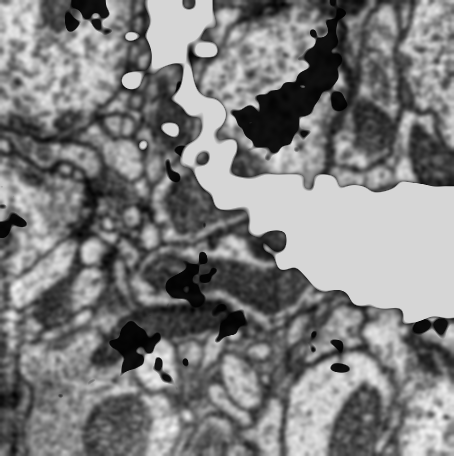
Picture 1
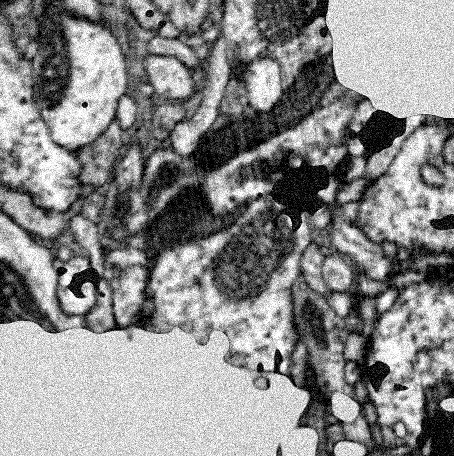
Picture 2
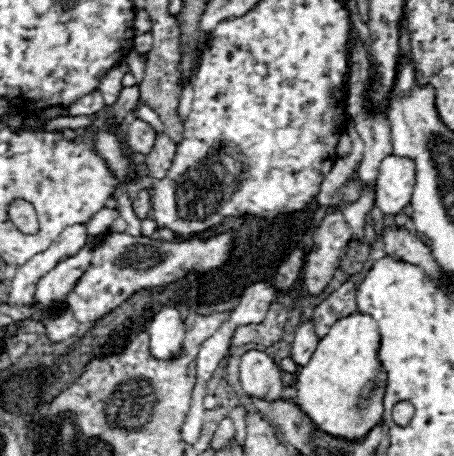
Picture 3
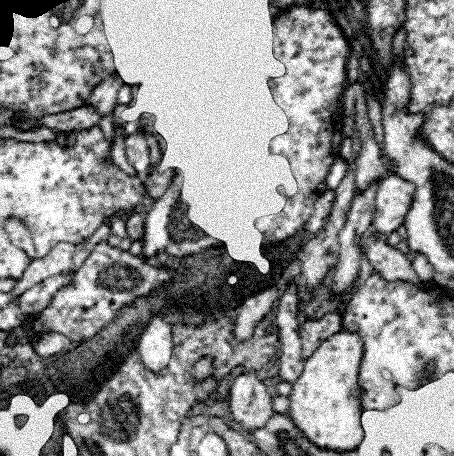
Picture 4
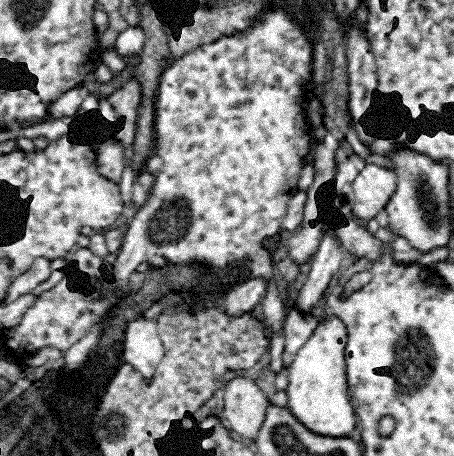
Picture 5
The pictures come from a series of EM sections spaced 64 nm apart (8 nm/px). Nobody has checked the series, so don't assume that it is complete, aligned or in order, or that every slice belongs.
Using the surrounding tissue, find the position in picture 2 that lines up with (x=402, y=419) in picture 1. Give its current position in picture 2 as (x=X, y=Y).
(x=9, y=87)

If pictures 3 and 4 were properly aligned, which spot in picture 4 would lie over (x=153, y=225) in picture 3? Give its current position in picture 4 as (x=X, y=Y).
(x=146, y=243)

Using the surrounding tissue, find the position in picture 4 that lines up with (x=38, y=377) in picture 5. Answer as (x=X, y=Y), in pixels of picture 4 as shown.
(x=48, y=361)

